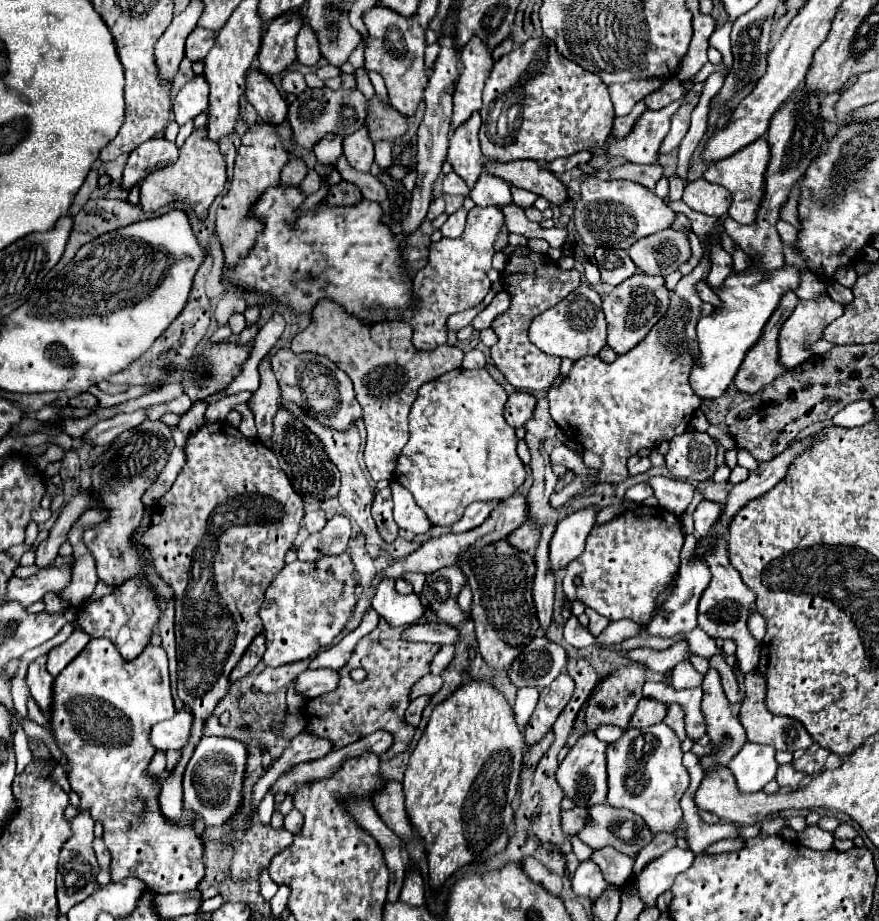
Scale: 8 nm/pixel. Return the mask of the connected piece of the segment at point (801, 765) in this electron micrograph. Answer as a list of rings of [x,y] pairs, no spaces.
[[[819,746],[819,748],[811,750],[811,752],[805,752],[799,760],[795,760],[795,762],[793,762],[793,768],[799,770],[799,772],[803,772],[803,774],[815,776],[815,774],[823,768],[827,756],[829,756],[829,750]]]

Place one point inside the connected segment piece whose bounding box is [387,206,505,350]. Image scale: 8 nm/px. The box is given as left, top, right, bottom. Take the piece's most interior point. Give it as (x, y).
(455, 278)

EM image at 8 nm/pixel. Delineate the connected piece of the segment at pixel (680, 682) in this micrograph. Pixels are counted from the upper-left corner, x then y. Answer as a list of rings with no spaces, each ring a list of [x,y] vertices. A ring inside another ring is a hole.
[[[681,662],[681,664],[677,664],[677,666],[673,668],[671,686],[673,686],[673,688],[677,688],[677,690],[701,686],[699,676],[701,676],[701,674],[693,668],[693,664],[689,664],[689,662]]]

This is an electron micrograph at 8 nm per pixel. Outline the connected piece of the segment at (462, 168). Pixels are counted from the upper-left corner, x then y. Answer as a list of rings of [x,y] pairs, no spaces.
[[[475,112],[449,138],[447,162],[453,166],[453,172],[463,178],[467,188],[473,188],[479,174],[483,172],[483,156],[477,140],[479,126],[481,126],[481,118],[479,118],[479,112]]]

